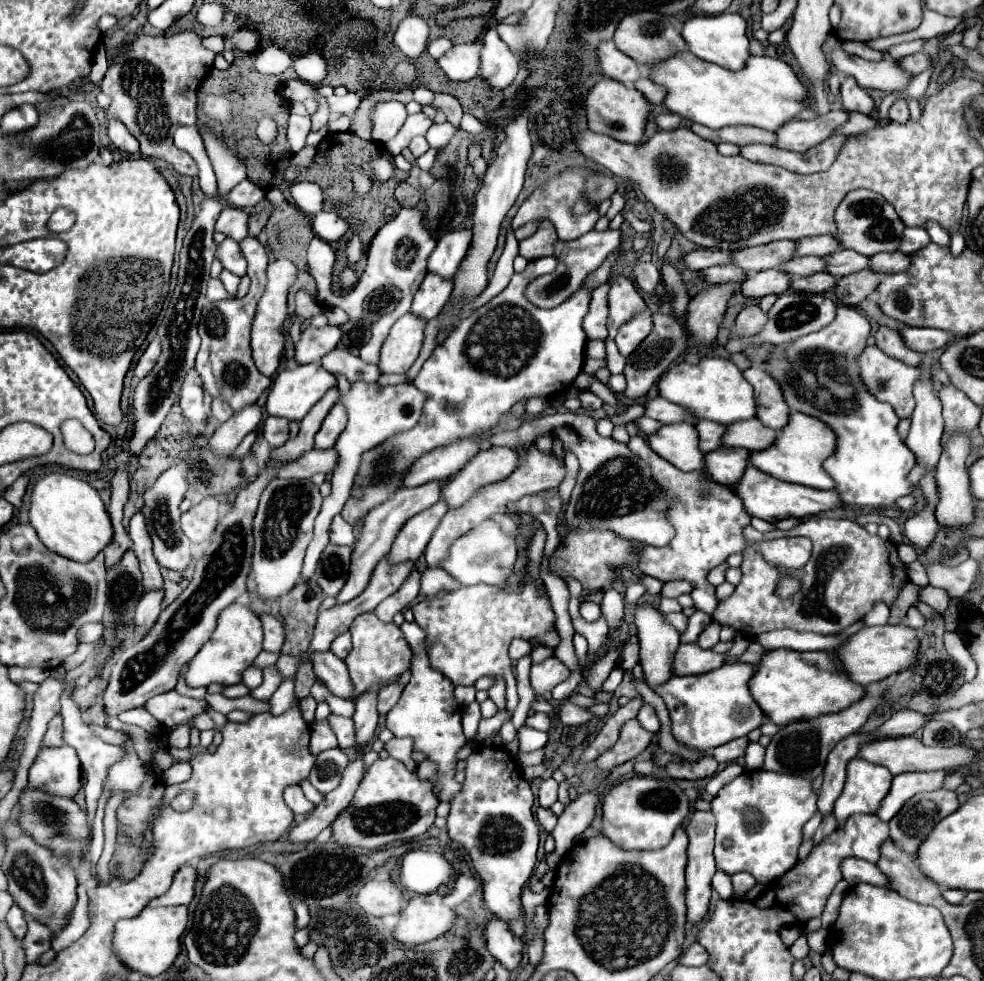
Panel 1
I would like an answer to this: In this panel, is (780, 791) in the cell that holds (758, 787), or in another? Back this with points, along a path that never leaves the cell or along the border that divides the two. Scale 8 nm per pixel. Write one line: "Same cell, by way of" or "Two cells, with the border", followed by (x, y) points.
Same cell, by way of (769, 787)

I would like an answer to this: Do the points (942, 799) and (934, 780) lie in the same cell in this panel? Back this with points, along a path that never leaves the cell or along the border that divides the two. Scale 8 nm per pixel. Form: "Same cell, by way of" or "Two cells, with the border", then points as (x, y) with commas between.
Two cells, with the border (889, 822), (900, 811), (902, 805), (908, 799), (914, 797), (914, 795), (937, 791), (943, 788)

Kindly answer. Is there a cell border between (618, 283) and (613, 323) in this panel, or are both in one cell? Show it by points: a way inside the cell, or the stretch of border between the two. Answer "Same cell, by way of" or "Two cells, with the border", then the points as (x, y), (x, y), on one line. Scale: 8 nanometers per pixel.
Same cell, by way of (616, 304)

